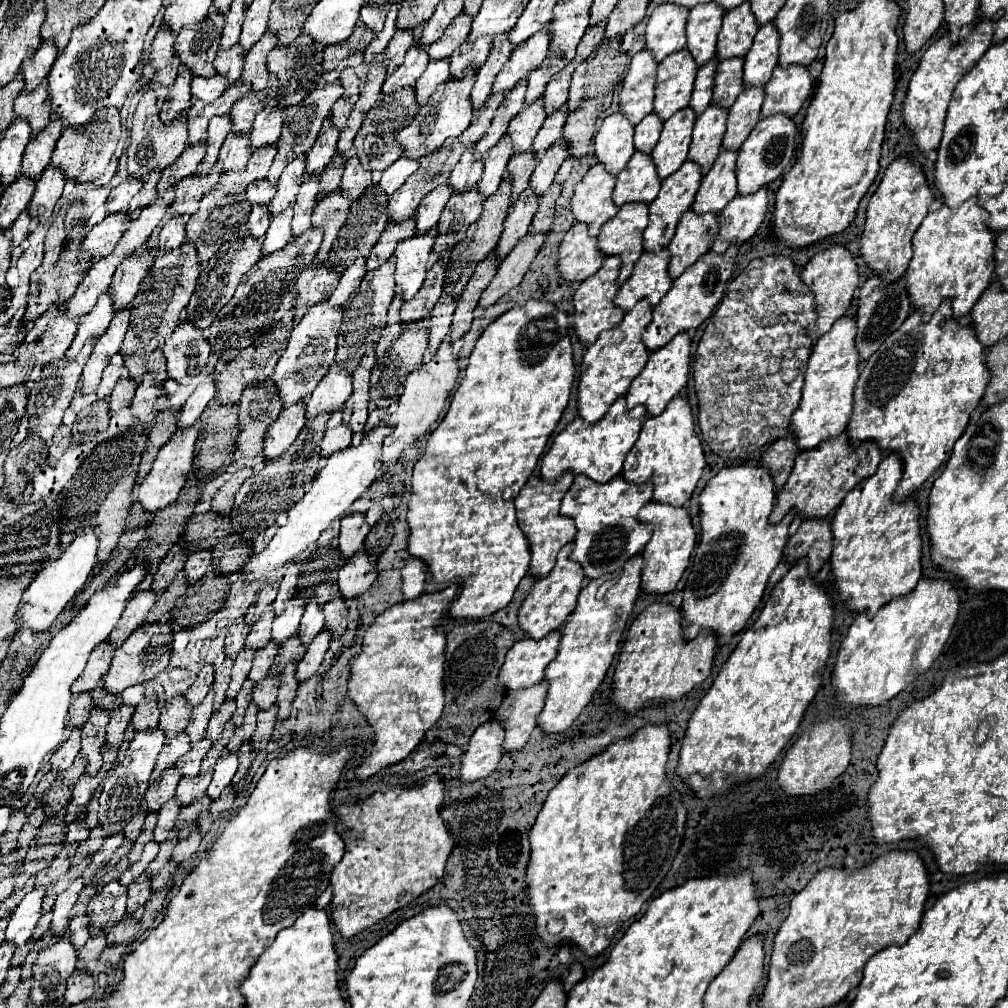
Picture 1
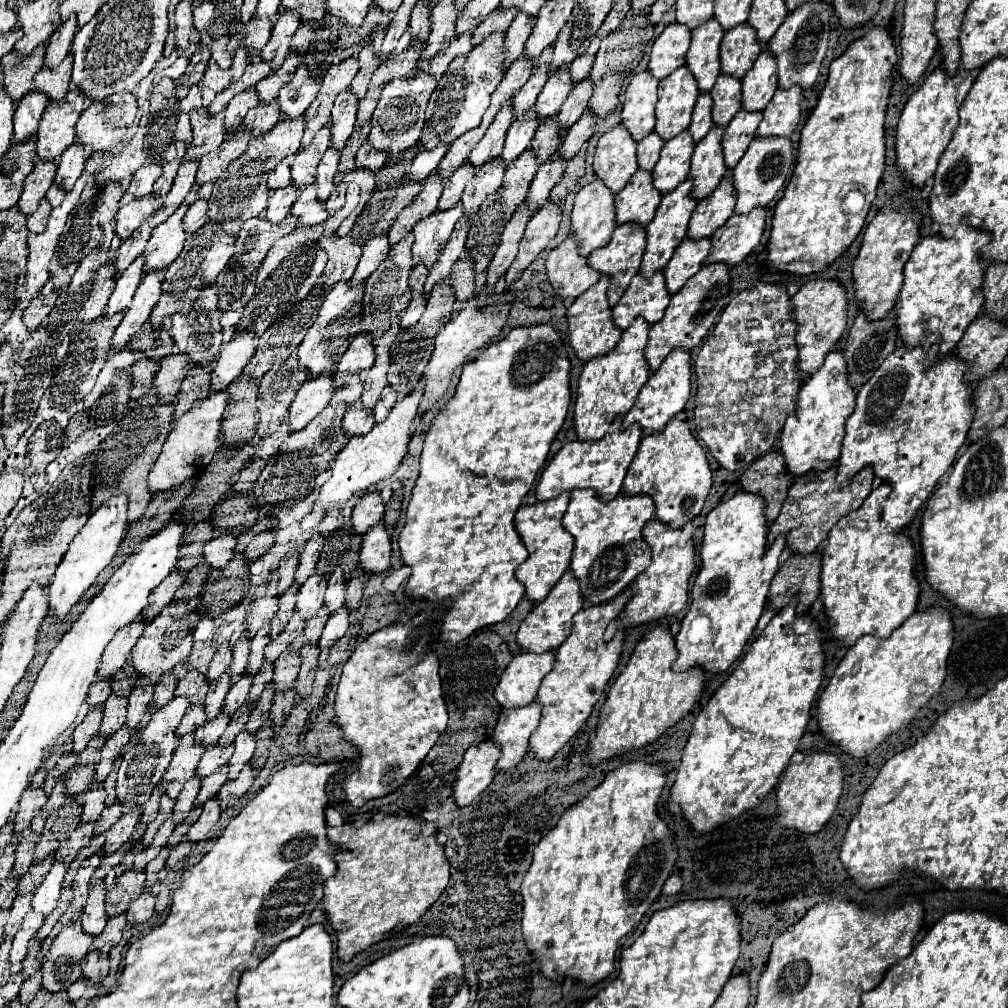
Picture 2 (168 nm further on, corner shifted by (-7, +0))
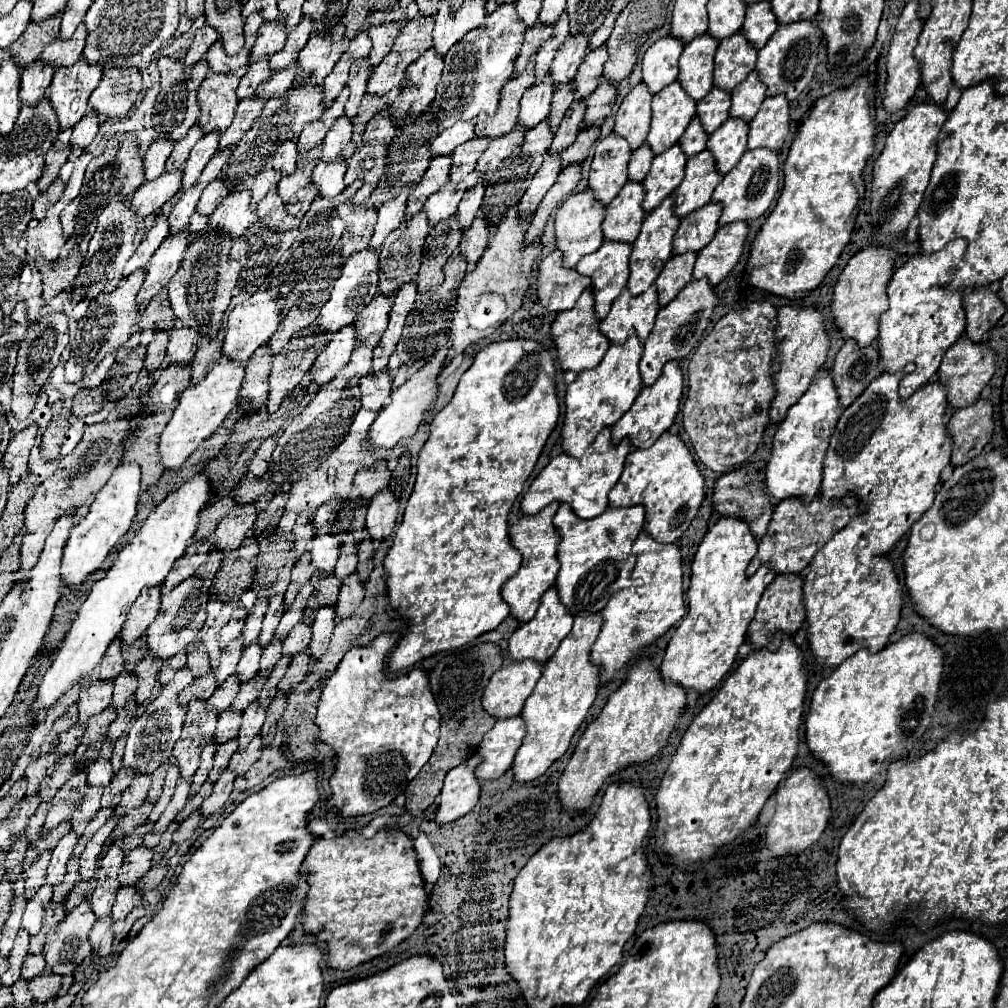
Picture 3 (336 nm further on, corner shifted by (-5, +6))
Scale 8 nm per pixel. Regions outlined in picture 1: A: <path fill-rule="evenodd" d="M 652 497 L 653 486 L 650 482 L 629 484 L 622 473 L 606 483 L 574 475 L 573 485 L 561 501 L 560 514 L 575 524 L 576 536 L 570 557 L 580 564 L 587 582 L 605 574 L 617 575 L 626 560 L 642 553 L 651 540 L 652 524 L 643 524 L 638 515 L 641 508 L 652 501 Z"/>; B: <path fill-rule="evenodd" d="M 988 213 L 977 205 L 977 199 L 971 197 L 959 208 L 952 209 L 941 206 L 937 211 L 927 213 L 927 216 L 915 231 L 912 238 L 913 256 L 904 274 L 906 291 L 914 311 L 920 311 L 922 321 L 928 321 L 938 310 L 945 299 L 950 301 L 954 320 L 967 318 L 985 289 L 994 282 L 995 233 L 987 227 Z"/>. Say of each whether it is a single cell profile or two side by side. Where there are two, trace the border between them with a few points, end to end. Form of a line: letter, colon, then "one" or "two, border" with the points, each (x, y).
A: one
B: one

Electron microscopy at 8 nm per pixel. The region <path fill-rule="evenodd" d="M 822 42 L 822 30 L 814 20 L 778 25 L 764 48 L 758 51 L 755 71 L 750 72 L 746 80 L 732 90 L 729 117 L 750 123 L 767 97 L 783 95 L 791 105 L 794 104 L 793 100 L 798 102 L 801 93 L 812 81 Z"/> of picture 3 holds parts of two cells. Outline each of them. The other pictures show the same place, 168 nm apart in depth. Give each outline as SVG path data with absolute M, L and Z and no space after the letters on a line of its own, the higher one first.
M798 21L789 25L778 25L776 32L766 42L764 48L758 51L755 71L757 77L767 86L766 96L783 95L789 104L798 102L801 93L812 81L818 64L818 54L823 42L822 30L813 21Z
M757 71L750 72L746 80L732 90L729 117L750 123L767 98L766 89L767 86L757 77Z

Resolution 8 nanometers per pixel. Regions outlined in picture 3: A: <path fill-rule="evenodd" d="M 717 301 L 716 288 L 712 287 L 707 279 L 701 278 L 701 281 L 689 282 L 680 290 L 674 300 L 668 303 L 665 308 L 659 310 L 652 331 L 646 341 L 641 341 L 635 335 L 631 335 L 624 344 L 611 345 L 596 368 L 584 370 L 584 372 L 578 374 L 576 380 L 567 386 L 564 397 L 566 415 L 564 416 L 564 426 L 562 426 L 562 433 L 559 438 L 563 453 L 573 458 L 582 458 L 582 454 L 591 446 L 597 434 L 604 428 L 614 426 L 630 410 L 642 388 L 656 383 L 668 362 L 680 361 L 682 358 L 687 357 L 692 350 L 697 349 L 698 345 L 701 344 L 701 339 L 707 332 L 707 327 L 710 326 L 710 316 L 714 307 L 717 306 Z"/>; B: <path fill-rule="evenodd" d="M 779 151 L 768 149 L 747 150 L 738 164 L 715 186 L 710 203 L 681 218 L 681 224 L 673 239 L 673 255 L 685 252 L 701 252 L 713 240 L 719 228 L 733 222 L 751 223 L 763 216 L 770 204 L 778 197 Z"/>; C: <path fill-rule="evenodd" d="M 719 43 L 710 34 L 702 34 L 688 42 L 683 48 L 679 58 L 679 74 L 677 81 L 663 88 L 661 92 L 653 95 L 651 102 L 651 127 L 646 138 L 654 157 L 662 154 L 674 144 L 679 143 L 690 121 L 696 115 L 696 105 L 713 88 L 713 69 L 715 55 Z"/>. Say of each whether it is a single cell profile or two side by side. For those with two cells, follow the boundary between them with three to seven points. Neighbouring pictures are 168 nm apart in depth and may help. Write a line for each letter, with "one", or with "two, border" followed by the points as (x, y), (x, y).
A: two, border (643, 341), (642, 353), (638, 363), (638, 371), (643, 386)
B: two, border (710, 203), (716, 204), (721, 209), (717, 222), (720, 227)
C: two, border (677, 80), (683, 91), (696, 103)

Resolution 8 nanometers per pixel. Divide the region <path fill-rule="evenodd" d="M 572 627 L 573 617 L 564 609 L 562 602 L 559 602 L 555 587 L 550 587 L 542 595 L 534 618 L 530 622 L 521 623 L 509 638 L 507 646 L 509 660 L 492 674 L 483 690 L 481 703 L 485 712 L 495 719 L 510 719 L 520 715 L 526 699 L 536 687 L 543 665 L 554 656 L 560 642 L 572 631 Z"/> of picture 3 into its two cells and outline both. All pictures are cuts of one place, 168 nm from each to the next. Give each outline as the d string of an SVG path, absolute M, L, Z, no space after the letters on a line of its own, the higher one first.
M555 587L542 595L540 606L534 618L527 623L521 623L521 626L514 631L509 638L507 652L509 660L514 662L524 662L524 660L533 660L540 665L544 665L549 658L552 658L560 646L560 642L566 638L573 627L573 617L564 609L562 602L559 602Z
M506 660L484 687L482 708L495 719L510 719L520 715L526 699L536 687L542 667L533 660Z

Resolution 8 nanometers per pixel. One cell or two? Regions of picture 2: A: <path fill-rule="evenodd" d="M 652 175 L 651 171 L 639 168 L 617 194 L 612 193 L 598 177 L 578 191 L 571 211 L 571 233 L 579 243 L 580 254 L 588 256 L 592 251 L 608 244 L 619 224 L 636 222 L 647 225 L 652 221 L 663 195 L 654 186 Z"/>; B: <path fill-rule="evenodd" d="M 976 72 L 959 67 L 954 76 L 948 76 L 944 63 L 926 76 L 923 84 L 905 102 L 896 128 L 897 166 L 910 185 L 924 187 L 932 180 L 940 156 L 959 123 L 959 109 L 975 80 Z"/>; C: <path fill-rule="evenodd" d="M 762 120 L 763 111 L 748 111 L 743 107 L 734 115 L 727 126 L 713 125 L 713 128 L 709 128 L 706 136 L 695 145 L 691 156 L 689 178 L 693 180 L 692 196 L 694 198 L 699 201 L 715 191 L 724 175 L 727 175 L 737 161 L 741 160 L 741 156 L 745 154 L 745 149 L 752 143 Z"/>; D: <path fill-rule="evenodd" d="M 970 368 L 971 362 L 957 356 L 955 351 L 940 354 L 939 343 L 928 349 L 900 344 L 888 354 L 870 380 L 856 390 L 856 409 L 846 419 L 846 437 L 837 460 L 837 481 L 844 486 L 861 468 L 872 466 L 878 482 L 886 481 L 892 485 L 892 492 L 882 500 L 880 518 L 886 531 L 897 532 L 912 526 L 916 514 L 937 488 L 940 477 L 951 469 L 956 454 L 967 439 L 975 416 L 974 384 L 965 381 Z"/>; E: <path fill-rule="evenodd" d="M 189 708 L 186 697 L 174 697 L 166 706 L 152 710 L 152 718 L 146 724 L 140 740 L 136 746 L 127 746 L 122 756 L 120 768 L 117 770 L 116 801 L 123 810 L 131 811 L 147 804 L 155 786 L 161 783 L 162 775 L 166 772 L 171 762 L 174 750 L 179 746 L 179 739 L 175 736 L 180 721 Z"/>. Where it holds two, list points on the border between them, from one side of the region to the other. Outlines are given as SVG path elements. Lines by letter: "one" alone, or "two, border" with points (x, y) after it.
A: two, border (615, 194), (614, 211), (618, 224)
B: one
C: two, border (725, 127), (721, 137), (721, 147), (725, 164), (730, 169)
D: one
E: one

